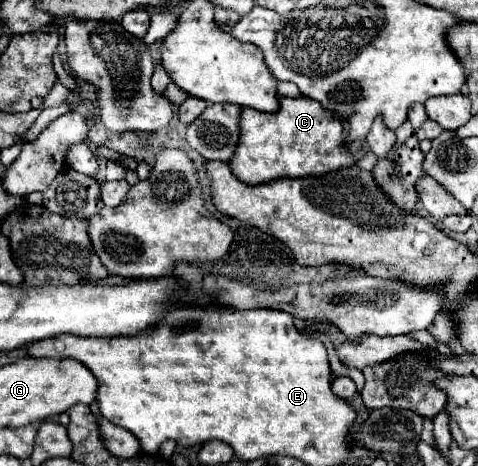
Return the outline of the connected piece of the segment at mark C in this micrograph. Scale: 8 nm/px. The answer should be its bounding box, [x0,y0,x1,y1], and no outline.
[230,96,354,184]

